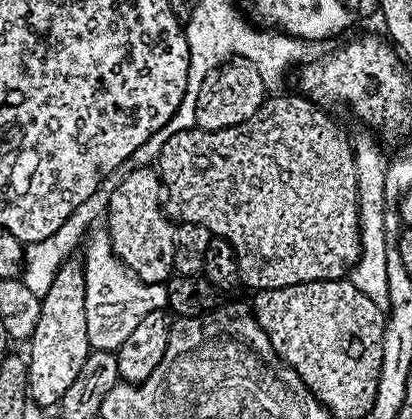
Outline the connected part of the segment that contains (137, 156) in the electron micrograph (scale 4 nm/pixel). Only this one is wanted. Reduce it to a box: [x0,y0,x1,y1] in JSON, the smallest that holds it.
[21,95,200,297]

